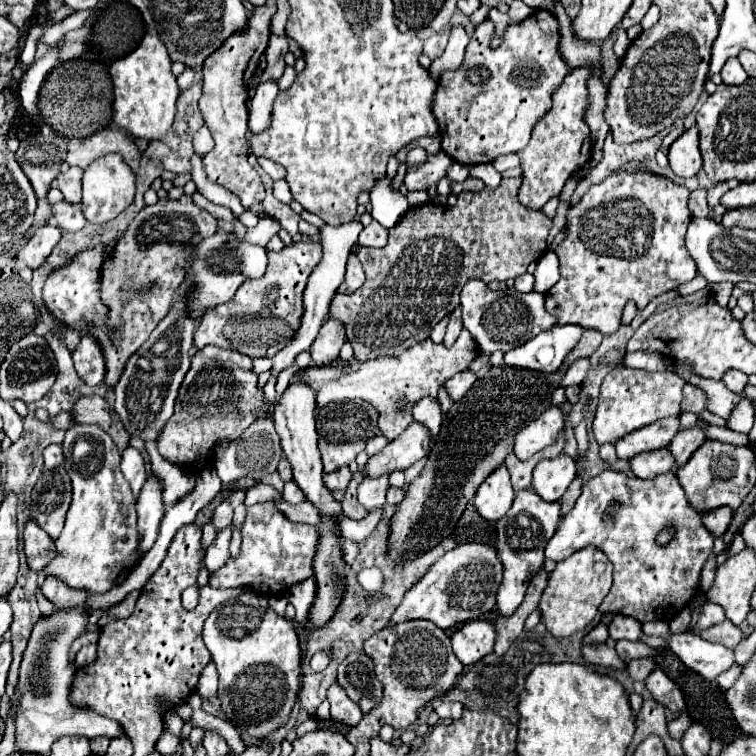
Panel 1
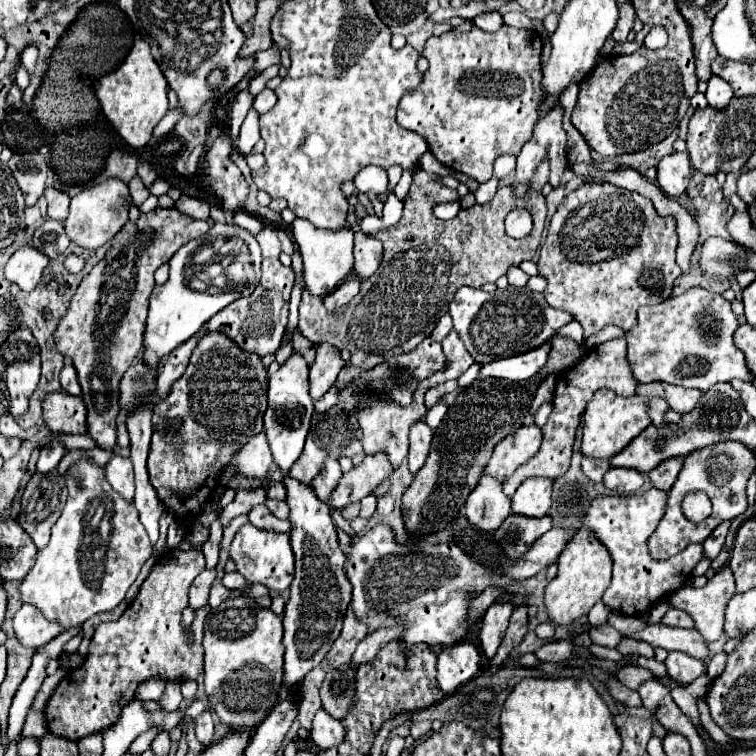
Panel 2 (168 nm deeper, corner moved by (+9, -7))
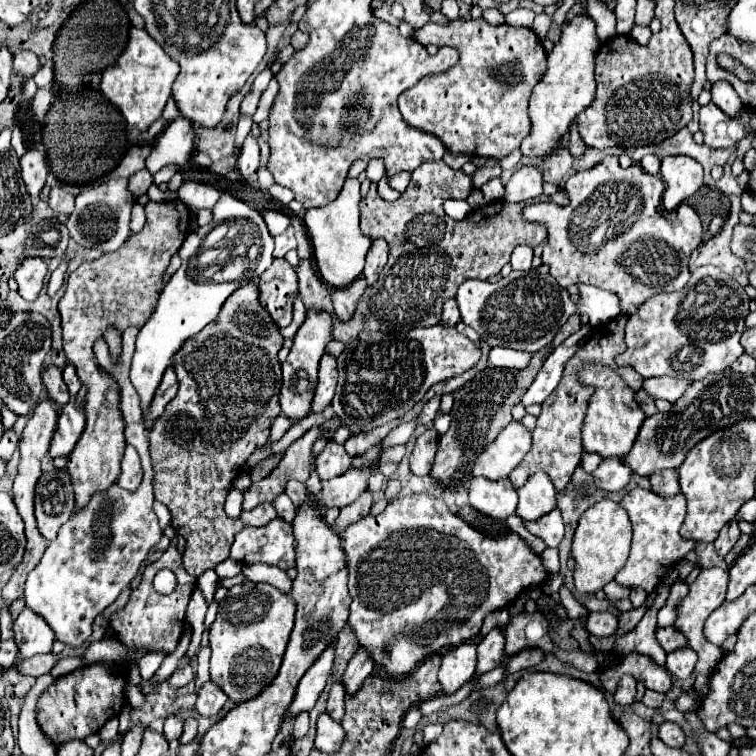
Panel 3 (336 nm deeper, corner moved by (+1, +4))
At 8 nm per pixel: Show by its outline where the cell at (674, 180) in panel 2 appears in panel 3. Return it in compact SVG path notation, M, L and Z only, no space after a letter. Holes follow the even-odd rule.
M669 155L661 161L661 179L665 183L663 205L675 209L703 185L703 167L687 155Z

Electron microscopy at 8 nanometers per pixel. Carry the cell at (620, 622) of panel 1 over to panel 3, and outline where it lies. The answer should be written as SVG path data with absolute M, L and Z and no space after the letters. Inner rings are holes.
M589 613L587 617L587 631L597 637L609 637L617 629L617 617L611 613Z

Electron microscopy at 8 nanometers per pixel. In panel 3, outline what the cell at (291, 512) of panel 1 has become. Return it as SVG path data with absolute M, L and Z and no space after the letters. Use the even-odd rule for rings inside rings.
M261 503L251 511L241 511L241 521L245 525L253 525L253 527L267 525L275 517L277 517L277 511L273 509L273 503Z

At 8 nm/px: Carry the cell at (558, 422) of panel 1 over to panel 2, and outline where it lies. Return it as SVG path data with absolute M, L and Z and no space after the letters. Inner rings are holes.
M535 424L523 426L517 432L513 432L513 436L505 436L505 440L501 440L495 446L491 460L483 468L483 474L493 476L499 482L505 482L517 470L517 466L525 464L531 456L535 456L539 446L541 428L537 428Z

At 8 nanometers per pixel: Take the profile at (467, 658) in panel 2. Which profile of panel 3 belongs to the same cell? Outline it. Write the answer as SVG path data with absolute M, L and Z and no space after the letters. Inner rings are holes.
M461 643L449 649L441 657L439 683L447 695L455 693L461 685L465 685L475 675L475 667L477 667L475 649L477 649L475 643Z

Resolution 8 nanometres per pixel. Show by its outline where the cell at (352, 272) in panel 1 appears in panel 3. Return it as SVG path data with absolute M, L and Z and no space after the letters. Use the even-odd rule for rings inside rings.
M363 277L355 279L351 285L343 287L343 289L335 289L333 291L333 307L335 307L335 313L347 321L353 317L353 311L355 311L355 305L359 301L359 297L363 295L367 287L367 281Z

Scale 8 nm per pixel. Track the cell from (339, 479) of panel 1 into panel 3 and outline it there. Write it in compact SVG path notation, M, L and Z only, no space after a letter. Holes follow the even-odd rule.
M329 441L327 447L317 455L315 469L321 477L321 481L329 481L333 477L339 477L347 469L351 469L351 461L353 461L353 457L347 455L343 445L339 445L335 441Z

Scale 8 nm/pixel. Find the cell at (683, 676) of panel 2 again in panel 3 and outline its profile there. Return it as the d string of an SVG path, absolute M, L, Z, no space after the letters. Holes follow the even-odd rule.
M689 647L675 649L673 653L667 653L665 667L669 669L671 675L675 675L679 679L687 679L693 673L695 665L697 665L697 653Z

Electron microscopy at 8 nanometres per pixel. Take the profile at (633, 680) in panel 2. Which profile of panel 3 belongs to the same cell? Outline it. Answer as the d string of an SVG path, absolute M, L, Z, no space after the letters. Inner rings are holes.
M623 675L615 691L615 701L619 705L629 705L635 701L635 695L637 695L637 679L633 675Z

